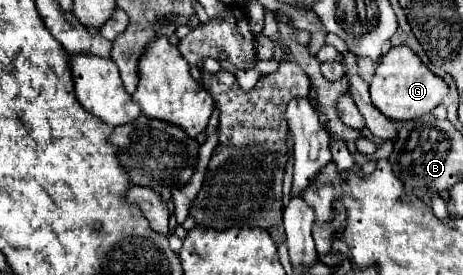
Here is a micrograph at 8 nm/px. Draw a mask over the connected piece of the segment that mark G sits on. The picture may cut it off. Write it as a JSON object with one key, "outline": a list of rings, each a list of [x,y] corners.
{"outline":[[[405,45],[391,47],[391,51],[381,57],[381,61],[375,69],[375,77],[371,81],[373,105],[387,119],[393,119],[393,121],[409,121],[409,119],[427,115],[441,103],[441,99],[445,95],[447,95],[447,83],[443,79],[439,79],[437,75],[433,75],[421,63],[421,59]]]}

